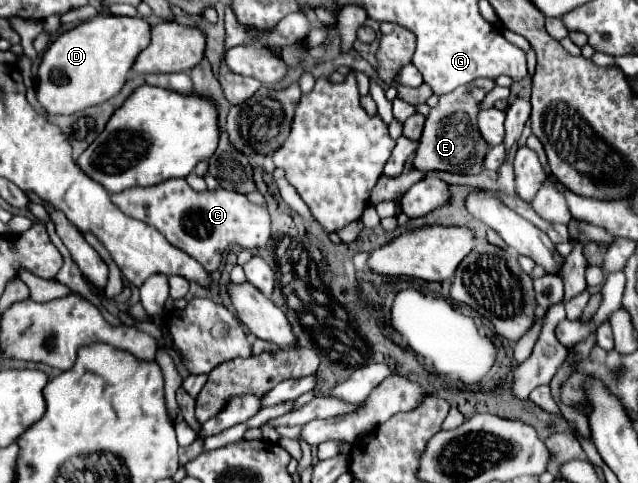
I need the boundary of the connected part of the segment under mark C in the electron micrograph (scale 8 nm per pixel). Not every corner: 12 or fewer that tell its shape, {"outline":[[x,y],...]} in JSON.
{"outline":[[185,179],[113,193],[207,271],[263,247],[267,207]]}

